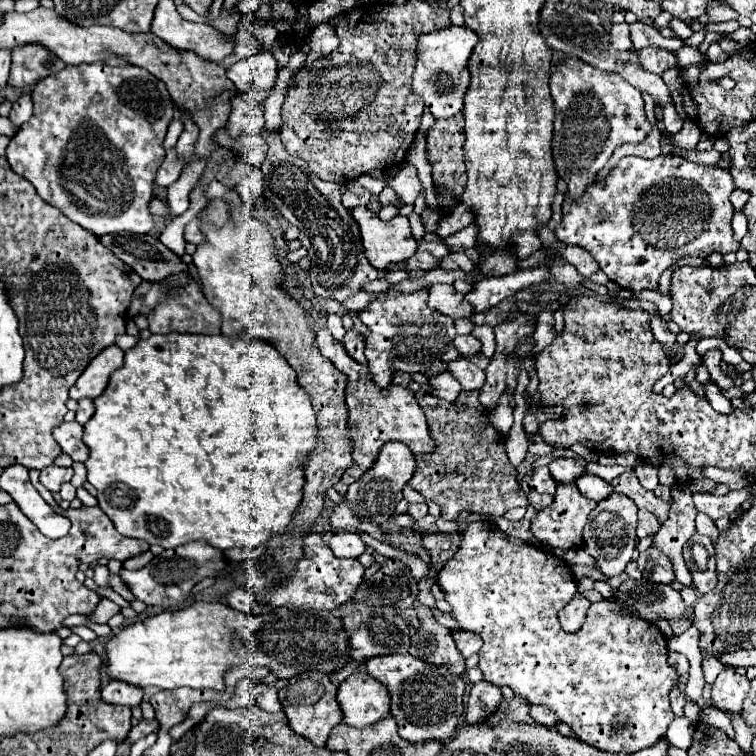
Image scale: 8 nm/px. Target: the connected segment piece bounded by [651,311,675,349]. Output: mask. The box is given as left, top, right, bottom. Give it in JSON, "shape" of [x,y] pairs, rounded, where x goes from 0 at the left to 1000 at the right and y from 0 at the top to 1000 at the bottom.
{"shape":[[[869,411],[861,414],[861,438],[864,438],[864,446],[869,451],[874,451],[880,459],[888,462],[893,456],[893,443],[880,433],[880,427]]]}

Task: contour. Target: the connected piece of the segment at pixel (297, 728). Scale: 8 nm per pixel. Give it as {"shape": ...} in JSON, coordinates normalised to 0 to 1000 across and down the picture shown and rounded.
{"shape":[[[406,888],[406,890],[396,890],[396,893],[385,896],[380,909],[369,911],[369,927],[372,927],[374,940],[380,946],[382,962],[390,970],[409,978],[414,985],[430,988],[438,964],[446,956],[451,956],[454,943],[451,943],[451,935],[446,930],[446,906],[440,906],[430,890]]]}

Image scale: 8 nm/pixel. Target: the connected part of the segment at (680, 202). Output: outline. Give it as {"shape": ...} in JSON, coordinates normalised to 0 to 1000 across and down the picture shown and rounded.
{"shape":[[[827,208],[813,224],[808,224],[803,237],[779,245],[776,255],[771,255],[766,266],[745,269],[745,292],[734,303],[734,313],[742,321],[774,327],[787,340],[798,361],[819,380],[829,380],[835,385],[869,382],[874,361],[906,337],[927,335],[927,340],[933,340],[943,329],[954,335],[978,329],[967,306],[967,287],[972,276],[964,261],[970,250],[972,242],[967,239],[964,224],[922,218],[906,208]]]}

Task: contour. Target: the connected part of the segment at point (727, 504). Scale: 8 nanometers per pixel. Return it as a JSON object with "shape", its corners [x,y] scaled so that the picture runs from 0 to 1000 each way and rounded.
{"shape":[[[978,647],[978,649],[964,649],[956,657],[946,657],[938,652],[919,652],[919,671],[922,676],[938,681],[940,687],[951,687],[951,684],[962,684],[967,681],[975,671],[980,671],[980,665],[985,660],[991,660],[991,649],[988,647]]]}

